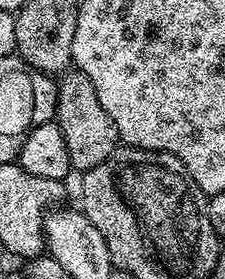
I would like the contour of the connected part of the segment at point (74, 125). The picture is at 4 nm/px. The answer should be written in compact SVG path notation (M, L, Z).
M74 67L68 68L58 78L57 84L59 90L54 121L61 127L61 135L65 135L65 148L69 151L72 170L86 171L97 167L97 163L105 163L120 140L113 119L109 119L105 107L101 107L101 99L97 99L97 87L89 83L89 75Z

